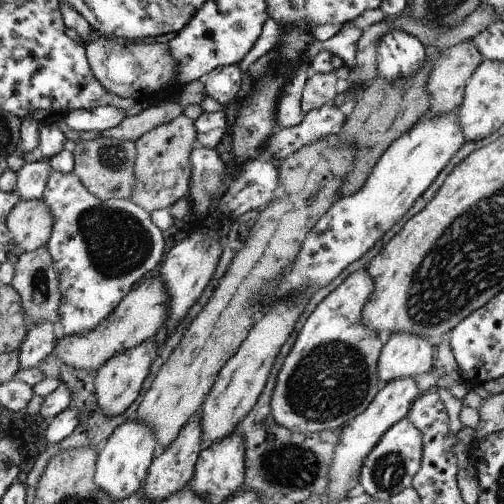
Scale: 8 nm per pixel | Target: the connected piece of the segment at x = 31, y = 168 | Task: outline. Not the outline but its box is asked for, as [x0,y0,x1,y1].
[15,160,51,201]

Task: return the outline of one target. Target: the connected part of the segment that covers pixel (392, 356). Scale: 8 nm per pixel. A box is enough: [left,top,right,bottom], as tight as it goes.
[376,333,435,385]

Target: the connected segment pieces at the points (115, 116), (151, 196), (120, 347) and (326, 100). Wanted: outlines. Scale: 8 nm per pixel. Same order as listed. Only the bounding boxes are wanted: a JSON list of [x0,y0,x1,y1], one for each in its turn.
[[63,105,125,133],[130,114,196,212],[54,277,167,371],[298,72,337,114]]

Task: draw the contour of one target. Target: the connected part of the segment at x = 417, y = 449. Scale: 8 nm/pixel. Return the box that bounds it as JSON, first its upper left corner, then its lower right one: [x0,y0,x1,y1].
[358,417,422,501]

